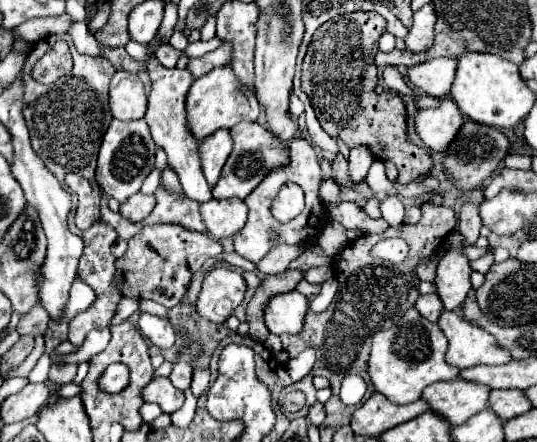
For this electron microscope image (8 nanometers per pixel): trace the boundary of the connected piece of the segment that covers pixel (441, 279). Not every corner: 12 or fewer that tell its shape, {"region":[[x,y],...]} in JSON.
{"region":[[448,250],[434,284],[444,310],[458,310],[472,288],[462,250]]}

